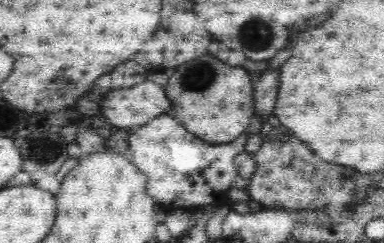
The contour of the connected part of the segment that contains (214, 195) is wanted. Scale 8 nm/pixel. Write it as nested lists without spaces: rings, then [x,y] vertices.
[[[163,114],[130,133],[128,148],[131,162],[139,173],[147,175],[149,179],[147,194],[154,202],[159,202],[161,206],[177,206],[178,209],[201,204],[217,206],[223,194],[232,188],[231,182],[237,178],[233,158],[241,150],[245,151],[245,144],[250,136],[245,131],[231,142],[207,144],[199,137],[191,136],[191,132],[179,126],[171,116]]]

